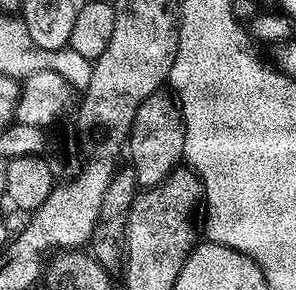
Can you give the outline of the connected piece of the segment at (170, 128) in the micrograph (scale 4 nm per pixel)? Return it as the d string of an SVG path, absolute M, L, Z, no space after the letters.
M157 92L146 96L134 116L132 131L128 137L127 153L132 153L130 164L136 169L136 185L149 188L161 185L185 161L184 117L173 95L168 92Z

